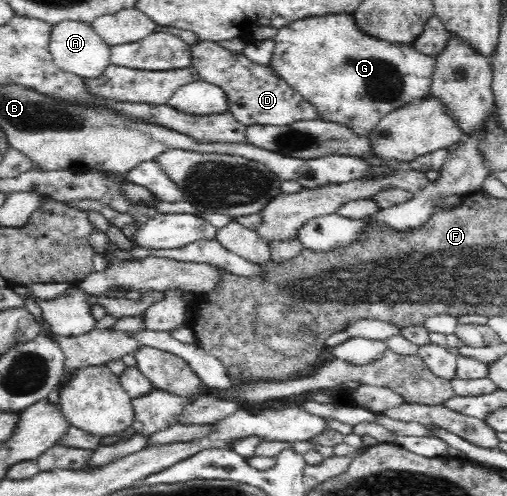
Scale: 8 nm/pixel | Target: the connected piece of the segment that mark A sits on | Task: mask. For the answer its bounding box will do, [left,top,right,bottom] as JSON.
[49,20,111,79]

